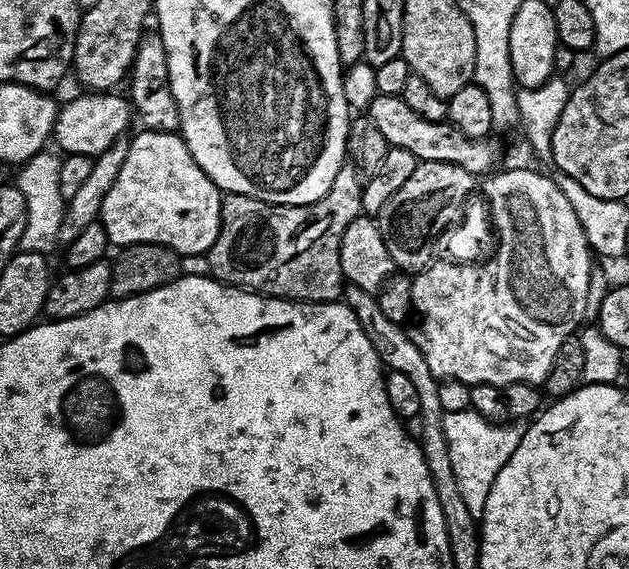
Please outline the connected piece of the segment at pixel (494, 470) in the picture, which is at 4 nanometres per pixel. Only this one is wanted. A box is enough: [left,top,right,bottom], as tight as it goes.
[441,408,522,520]

